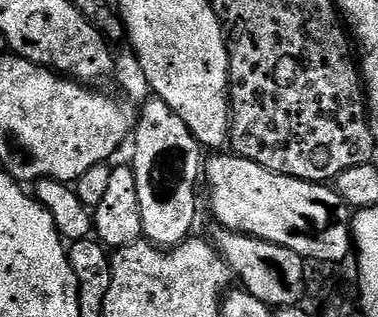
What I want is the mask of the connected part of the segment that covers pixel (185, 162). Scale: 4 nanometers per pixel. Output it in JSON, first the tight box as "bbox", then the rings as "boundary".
{"bbox":[131,98,199,250],"boundary":[[[156,98],[142,106],[131,133],[133,161],[131,167],[135,174],[135,190],[139,194],[139,214],[141,215],[141,234],[150,244],[156,244],[162,250],[172,250],[184,240],[190,239],[193,223],[197,220],[197,188],[193,183],[199,180],[199,145],[190,136],[185,124],[167,106],[167,102]]]}

